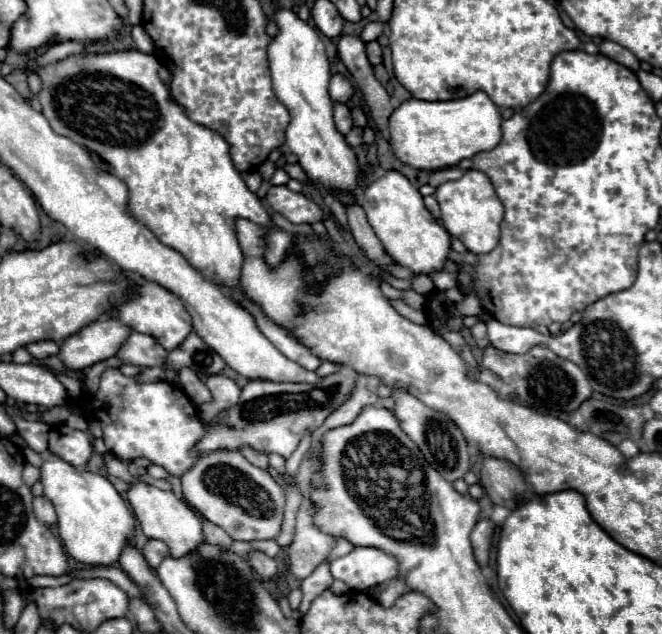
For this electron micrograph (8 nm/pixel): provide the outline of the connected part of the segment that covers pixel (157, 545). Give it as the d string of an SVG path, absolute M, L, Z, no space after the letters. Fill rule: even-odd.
M148 540L142 554L144 554L146 562L150 564L150 568L158 568L162 558L168 556L168 546L164 542L160 542L160 540Z

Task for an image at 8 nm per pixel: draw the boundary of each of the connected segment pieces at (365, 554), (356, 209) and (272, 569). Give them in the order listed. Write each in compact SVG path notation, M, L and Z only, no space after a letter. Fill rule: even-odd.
M352 548L350 554L332 562L332 576L336 580L342 580L350 590L364 592L370 586L386 584L388 580L392 580L396 576L396 560L378 548Z
M354 200L352 204L348 204L348 206L346 206L346 214L348 214L350 232L354 234L360 250L362 250L370 260L374 260L376 264L380 264L380 266L384 266L384 268L388 270L390 264L392 264L392 258L384 252L380 240L376 238L372 226L370 226L368 220L366 220L366 214L364 214L360 202Z
M254 550L248 554L248 562L250 566L264 578L264 580L274 580L278 576L278 560L270 558L268 554Z

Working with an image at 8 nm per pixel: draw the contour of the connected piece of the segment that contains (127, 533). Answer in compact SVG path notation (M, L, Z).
M50 458L42 464L44 494L52 500L58 516L58 532L66 552L88 566L108 566L118 562L124 544L134 534L134 514L116 492L116 488L100 474L78 470L72 464Z

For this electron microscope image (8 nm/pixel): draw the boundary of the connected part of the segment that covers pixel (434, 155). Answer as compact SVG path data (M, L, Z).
M474 92L472 96L448 100L448 102L424 102L410 98L402 102L390 116L390 136L396 156L422 170L440 170L456 166L464 158L472 158L476 152L494 148L500 142L502 114L498 106L484 94Z

